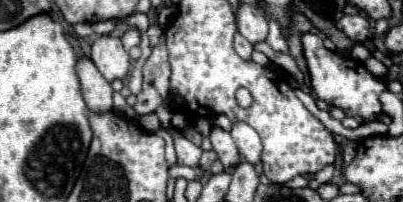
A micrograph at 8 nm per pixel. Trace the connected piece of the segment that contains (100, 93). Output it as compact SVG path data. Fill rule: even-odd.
M80 58L76 62L76 72L82 86L82 96L90 112L108 112L112 110L112 86L110 82L98 72L90 58Z

